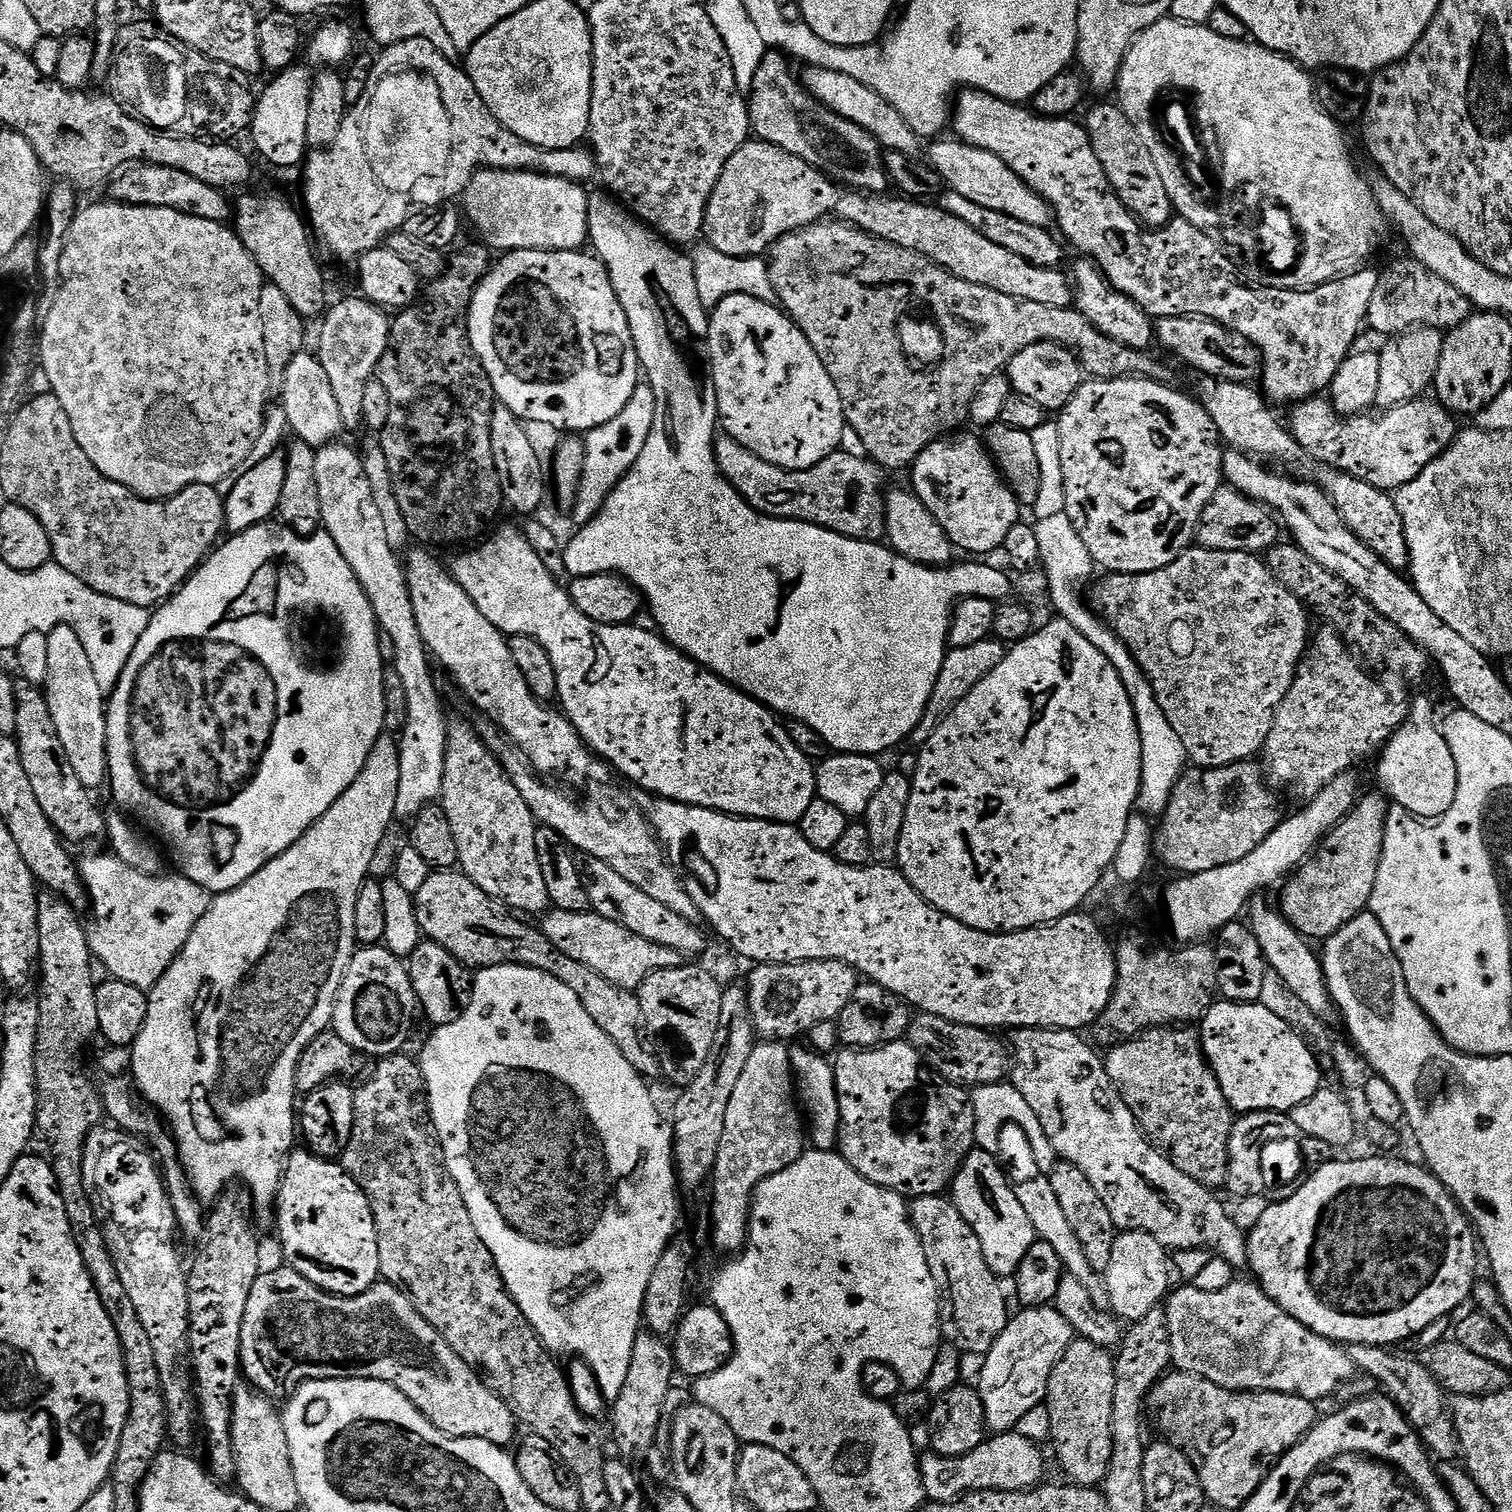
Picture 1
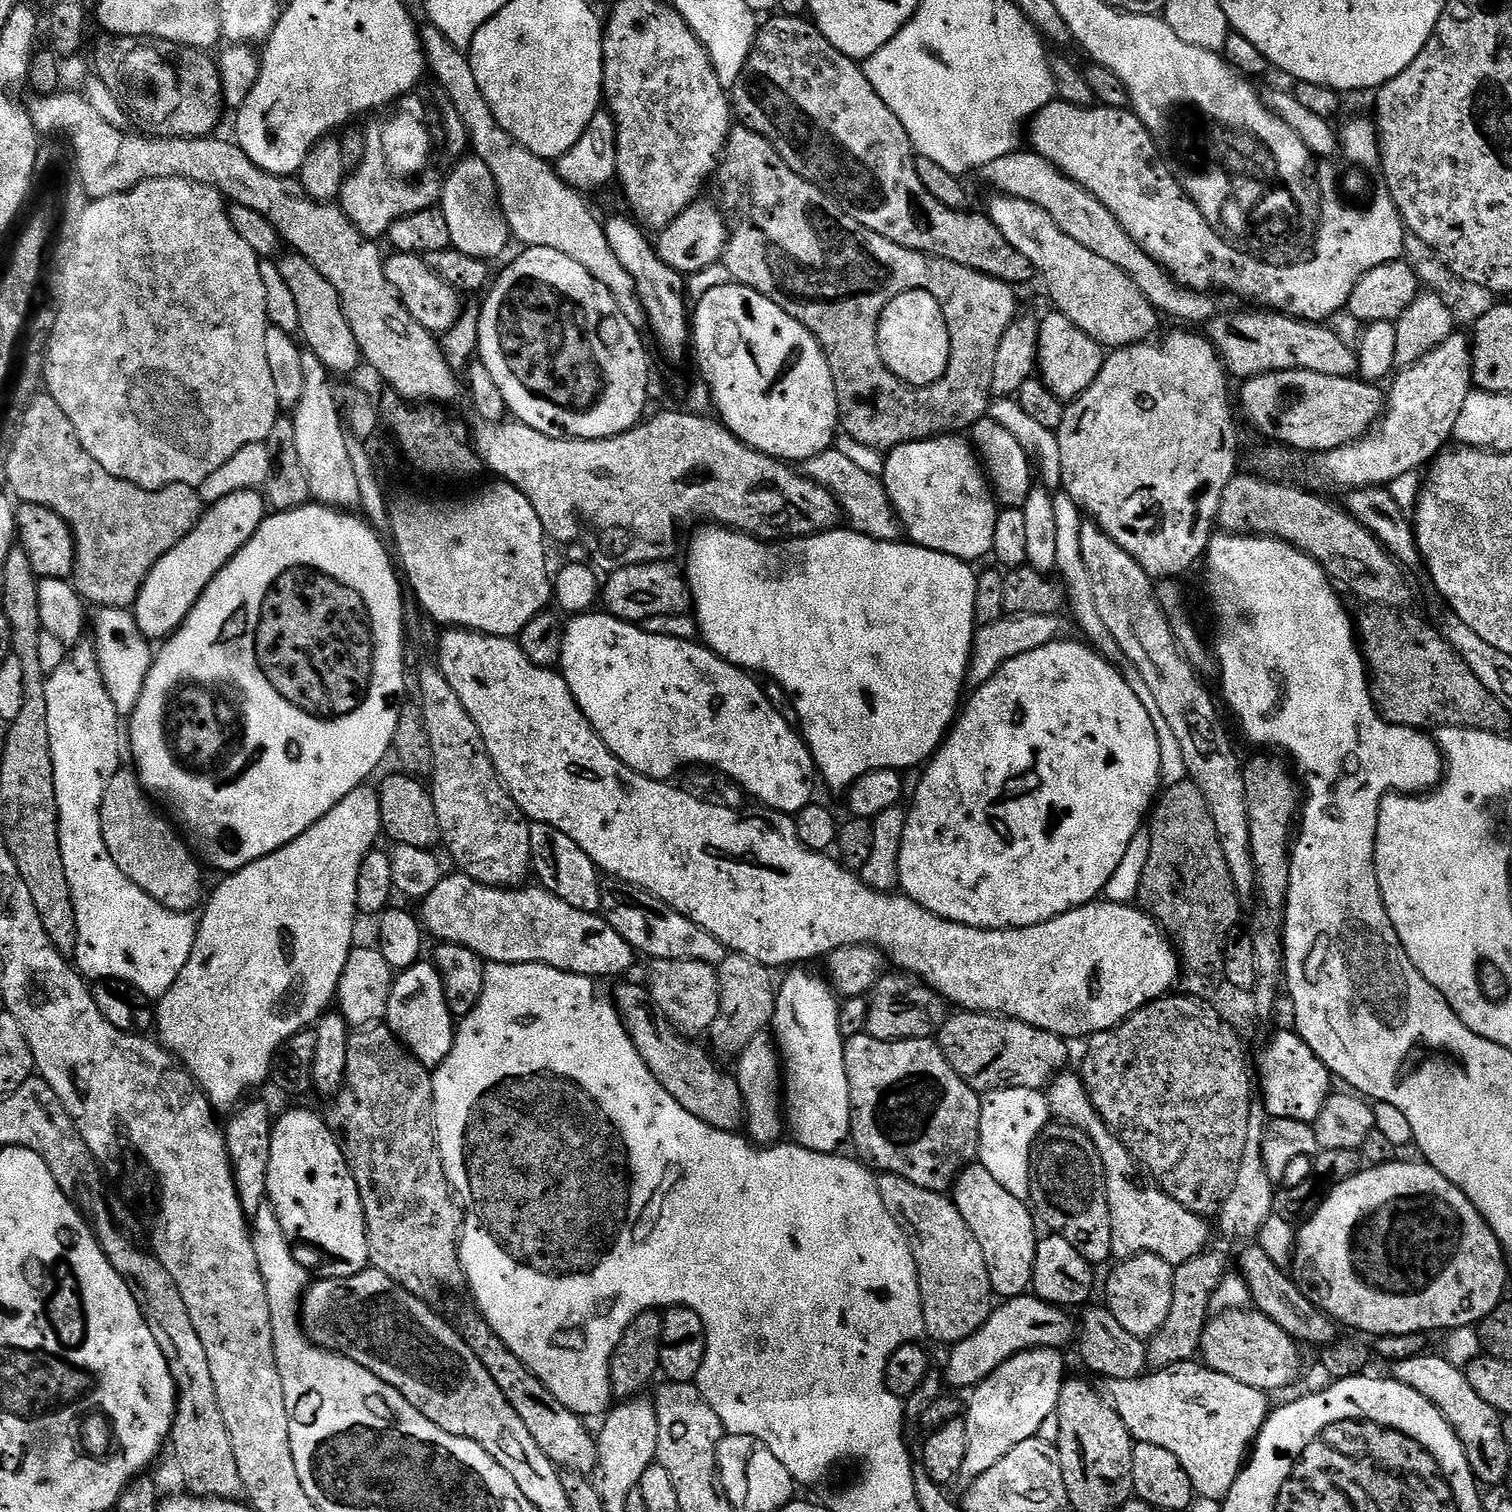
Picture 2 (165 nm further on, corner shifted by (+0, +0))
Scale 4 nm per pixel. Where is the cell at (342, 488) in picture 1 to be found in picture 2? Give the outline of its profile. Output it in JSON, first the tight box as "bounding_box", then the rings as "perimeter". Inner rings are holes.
{"bounding_box":[290,351,360,510],"perimeter":[[[301,351],[300,361],[304,371],[302,394],[290,419],[294,422],[294,439],[298,445],[298,462],[306,470],[306,482],[310,486],[310,497],[315,503],[329,508],[352,510],[360,503],[358,478],[350,463],[349,433],[342,419],[342,408],[338,396],[332,393],[330,373],[313,352]]]}

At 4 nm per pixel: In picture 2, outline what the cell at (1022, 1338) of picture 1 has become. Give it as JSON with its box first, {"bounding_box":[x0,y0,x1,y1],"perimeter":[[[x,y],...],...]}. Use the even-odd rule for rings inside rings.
{"bounding_box":[960,1348,1066,1482],"perimeter":[[[1031,1348],[1028,1352],[1020,1352],[998,1366],[992,1376],[987,1376],[981,1384],[971,1389],[968,1413],[963,1413],[962,1416],[966,1426],[966,1462],[962,1462],[960,1476],[966,1478],[965,1481],[971,1482],[986,1474],[986,1470],[990,1470],[990,1466],[997,1464],[1000,1459],[1006,1458],[1006,1454],[1010,1454],[1010,1450],[1014,1450],[1018,1442],[1036,1438],[1042,1422],[1050,1414],[1056,1413],[1060,1391],[1066,1379],[1064,1354],[1059,1348]]]}

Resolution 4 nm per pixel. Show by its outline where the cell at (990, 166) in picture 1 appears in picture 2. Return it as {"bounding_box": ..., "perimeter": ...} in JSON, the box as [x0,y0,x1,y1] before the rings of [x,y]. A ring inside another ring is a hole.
{"bounding_box":[982,150,1218,326],"perimeter":[[[1017,150],[1006,154],[1006,158],[998,158],[982,169],[982,176],[997,193],[1022,198],[1026,202],[1034,202],[1034,206],[1042,206],[1058,222],[1060,229],[1074,242],[1082,242],[1086,250],[1094,250],[1106,262],[1114,262],[1118,270],[1122,270],[1146,294],[1146,298],[1156,308],[1157,313],[1165,317],[1173,316],[1176,320],[1185,320],[1188,326],[1204,326],[1213,316],[1217,315],[1218,307],[1211,295],[1203,292],[1191,292],[1176,283],[1176,279],[1166,271],[1154,258],[1150,258],[1126,234],[1126,230],[1114,218],[1114,214],[1098,198],[1087,192],[1078,182],[1074,182],[1066,174],[1062,174],[1046,158],[1031,150]],[[1025,151],[1025,152],[1024,152]],[[1165,312],[1165,313],[1164,313]],[[1200,324],[1200,325],[1196,325]]]}

